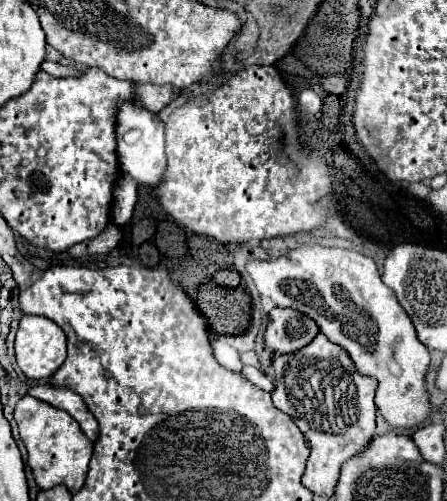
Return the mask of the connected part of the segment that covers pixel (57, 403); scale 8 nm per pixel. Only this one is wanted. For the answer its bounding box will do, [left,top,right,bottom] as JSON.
[30,383,98,441]

